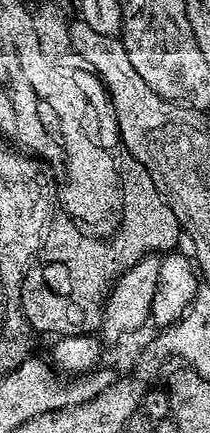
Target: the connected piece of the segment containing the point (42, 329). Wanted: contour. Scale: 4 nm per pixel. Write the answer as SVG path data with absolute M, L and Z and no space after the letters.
M120 152L115 155L116 171L120 173L120 204L118 219L120 227L109 242L99 242L96 238L87 238L84 234L76 234L77 223L63 212L52 215L52 227L40 245L40 250L24 271L24 283L20 289L20 307L26 316L28 325L37 335L67 336L70 334L95 335L104 325L104 305L112 286L138 260L149 256L163 256L175 251L182 242L180 222L174 216L170 204L154 188L154 180L150 180L150 172L133 154Z

